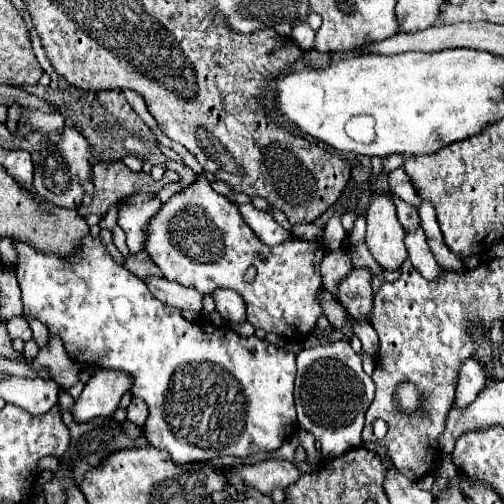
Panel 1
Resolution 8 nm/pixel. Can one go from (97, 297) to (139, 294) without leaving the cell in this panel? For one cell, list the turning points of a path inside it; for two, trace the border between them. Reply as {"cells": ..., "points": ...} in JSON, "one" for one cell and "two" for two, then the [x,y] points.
{"cells":"one","points":[[126,292]]}

